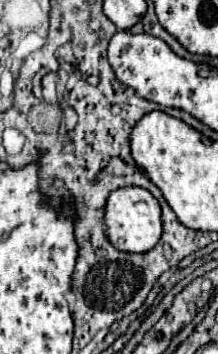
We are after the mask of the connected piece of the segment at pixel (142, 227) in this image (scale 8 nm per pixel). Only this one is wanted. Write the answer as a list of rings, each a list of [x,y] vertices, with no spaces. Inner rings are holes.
[[[125,186],[113,190],[105,204],[103,222],[109,242],[121,252],[147,252],[161,238],[161,208],[159,202],[145,188]]]

